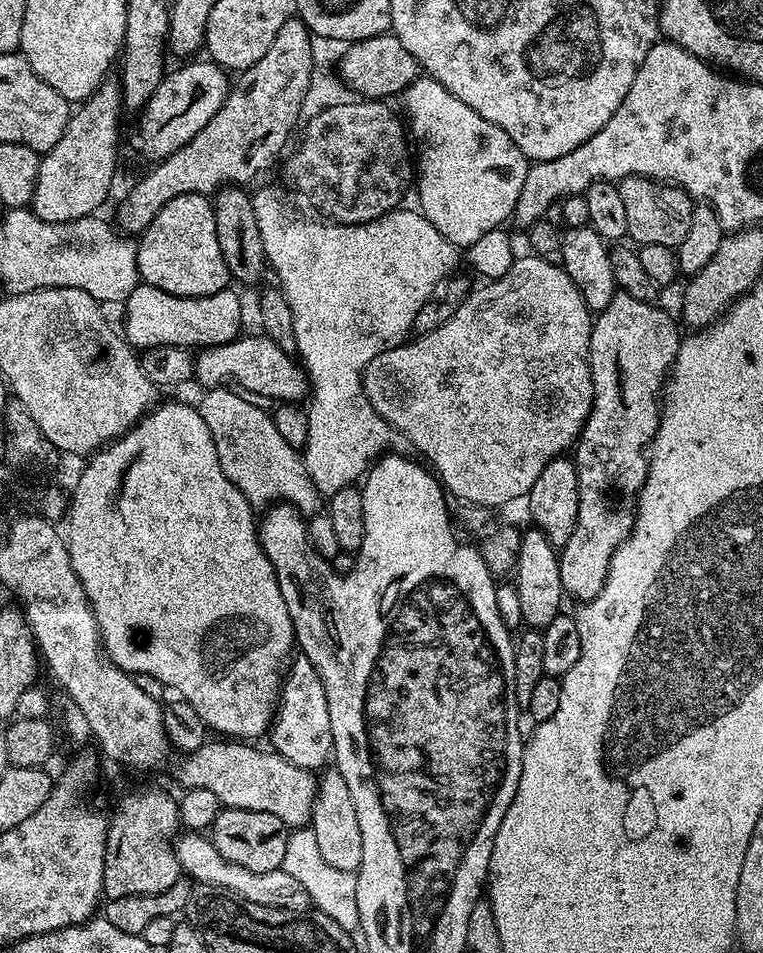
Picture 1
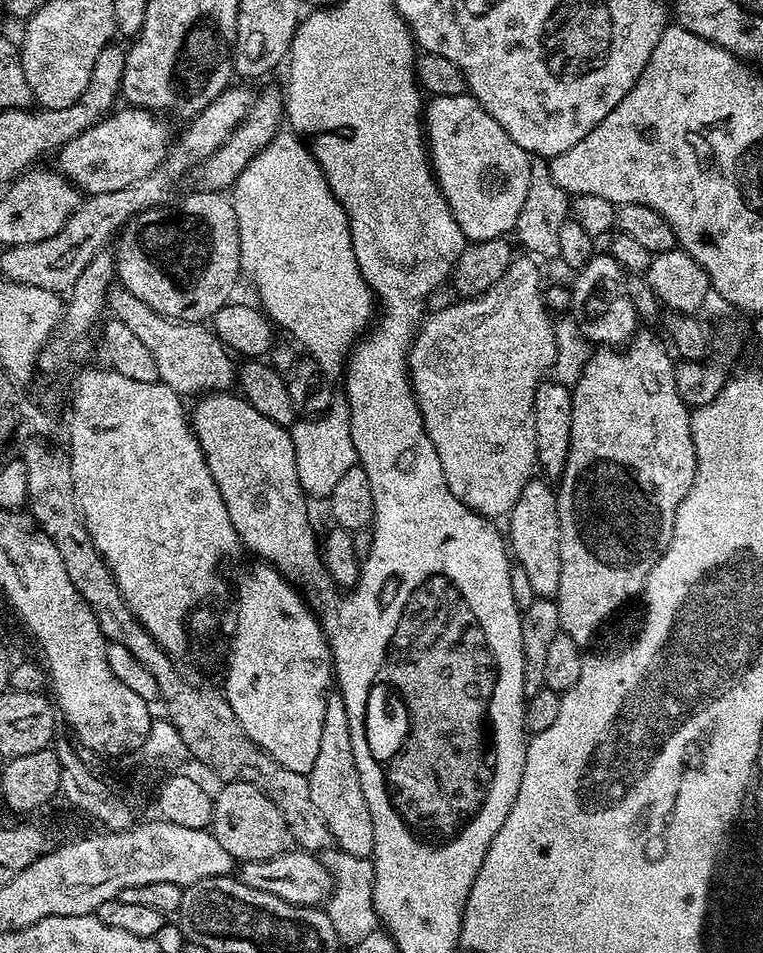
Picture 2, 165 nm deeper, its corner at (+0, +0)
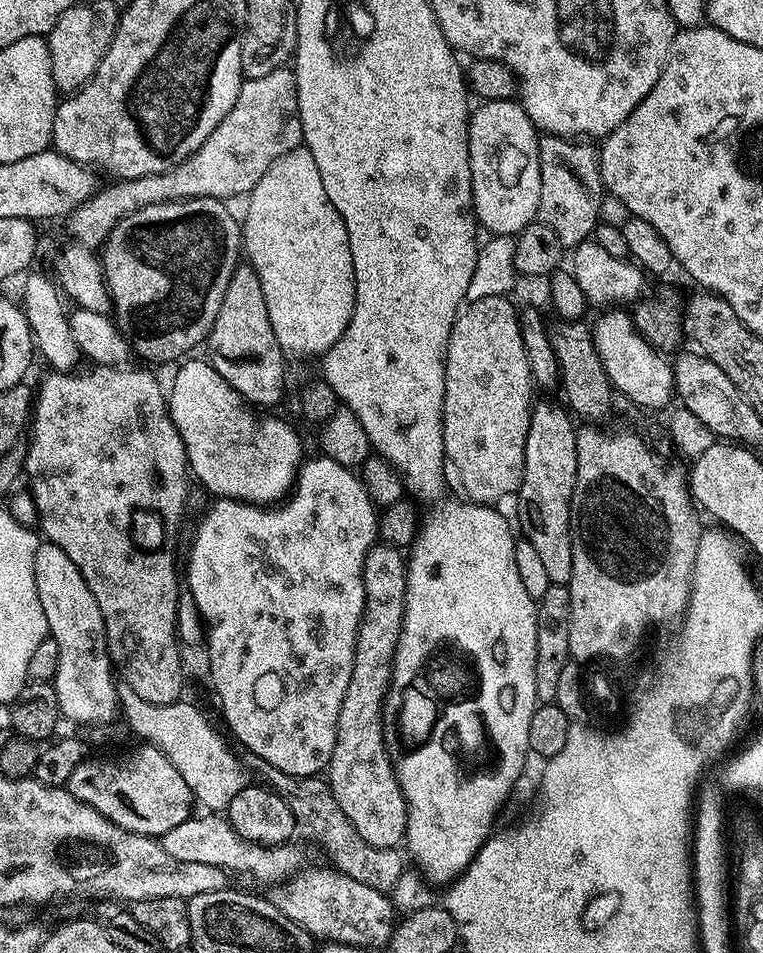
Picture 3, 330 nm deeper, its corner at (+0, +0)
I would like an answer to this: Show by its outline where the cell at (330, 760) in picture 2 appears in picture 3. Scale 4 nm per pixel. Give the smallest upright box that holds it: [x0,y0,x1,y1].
[326,542,408,848]

